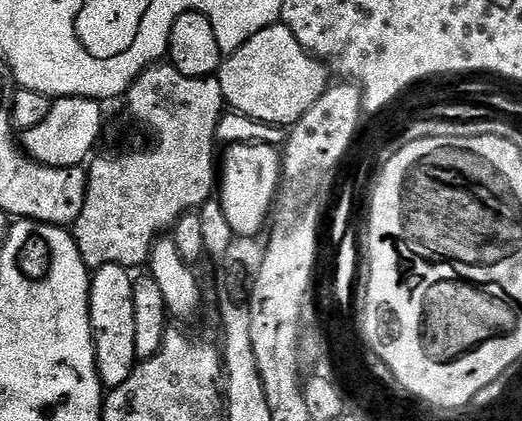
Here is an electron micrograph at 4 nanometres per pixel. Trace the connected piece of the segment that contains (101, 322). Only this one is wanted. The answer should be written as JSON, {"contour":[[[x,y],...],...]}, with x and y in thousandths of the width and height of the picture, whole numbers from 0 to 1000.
{"contour":[[[203,629],[180,641],[174,660],[174,784],[182,798],[182,850],[186,853],[186,881],[190,898],[197,903],[199,926],[222,924],[247,891],[262,865],[262,822],[257,739],[255,739],[255,682],[259,679],[253,651],[234,639],[230,629]]]}

